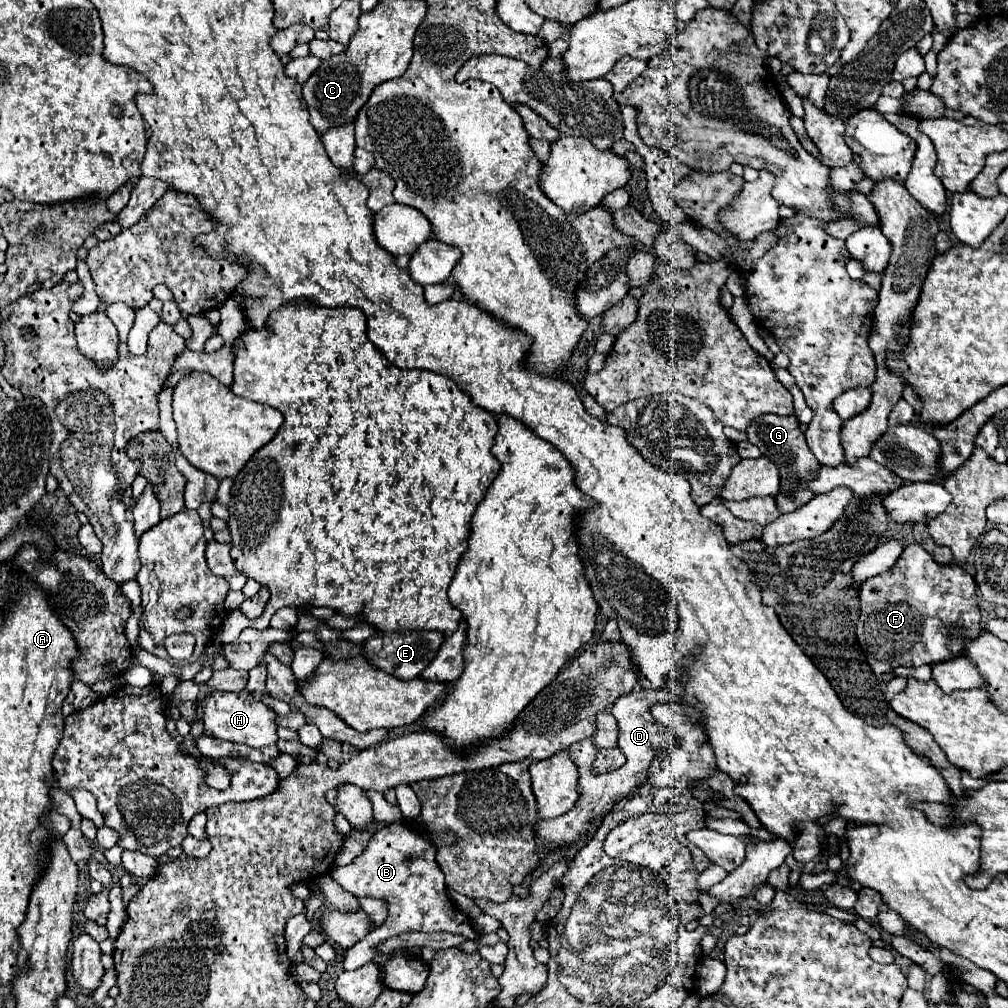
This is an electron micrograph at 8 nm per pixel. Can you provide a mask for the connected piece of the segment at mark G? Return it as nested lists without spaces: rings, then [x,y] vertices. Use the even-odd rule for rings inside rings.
[[[759,415],[757,419],[753,419],[753,423],[747,427],[745,433],[747,433],[747,439],[753,445],[757,445],[765,457],[769,457],[773,463],[783,467],[781,489],[775,497],[777,509],[781,513],[791,513],[815,497],[815,493],[809,489],[807,483],[817,477],[819,463],[805,443],[805,435],[799,429],[797,415]]]

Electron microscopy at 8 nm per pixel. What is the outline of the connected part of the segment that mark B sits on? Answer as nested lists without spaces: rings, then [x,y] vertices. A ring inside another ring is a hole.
[[[391,823],[375,833],[367,849],[349,865],[333,867],[329,873],[345,891],[355,897],[373,897],[387,903],[387,919],[375,931],[365,935],[351,951],[345,953],[345,969],[359,969],[375,957],[375,943],[381,943],[393,935],[423,931],[447,931],[463,935],[469,941],[477,941],[479,935],[471,927],[471,919],[447,897],[447,887],[441,869],[435,863],[435,849],[421,835],[411,833],[403,823]],[[407,855],[419,855],[415,863],[407,863]]]

